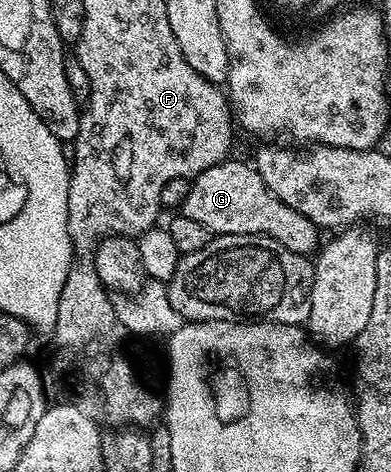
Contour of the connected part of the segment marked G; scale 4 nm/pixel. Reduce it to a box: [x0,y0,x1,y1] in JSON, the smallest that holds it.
[179,159,319,254]

